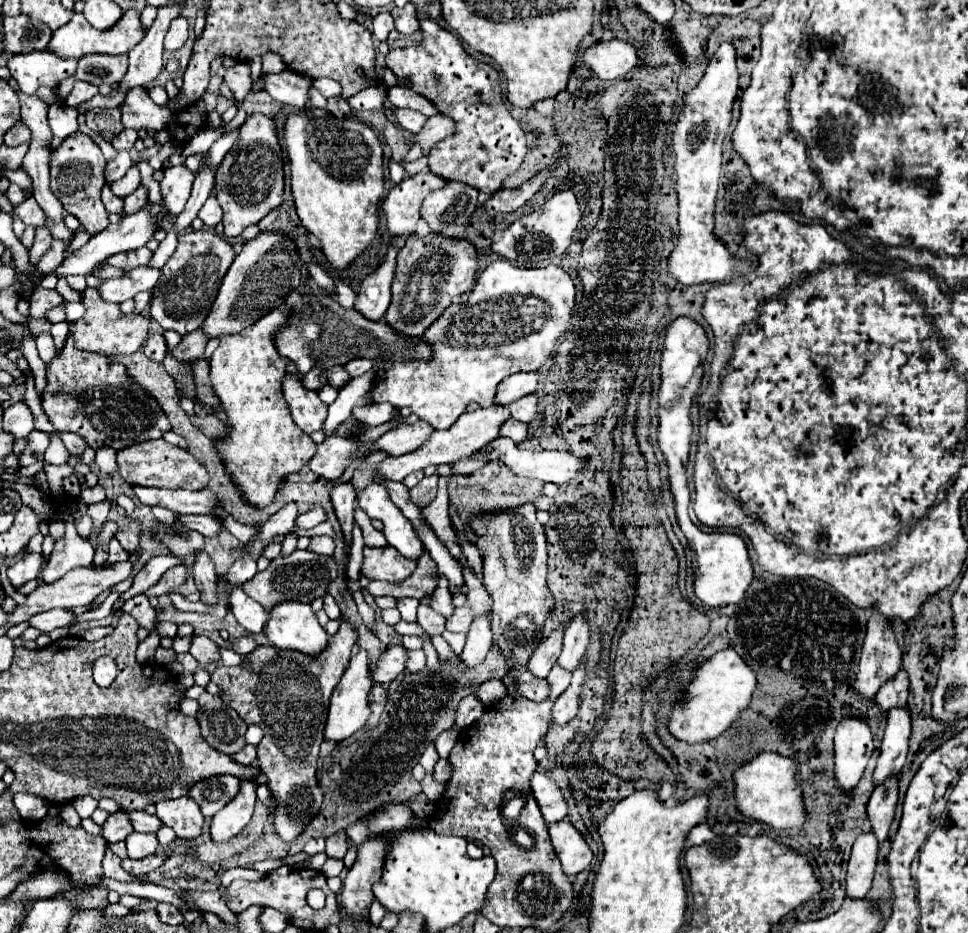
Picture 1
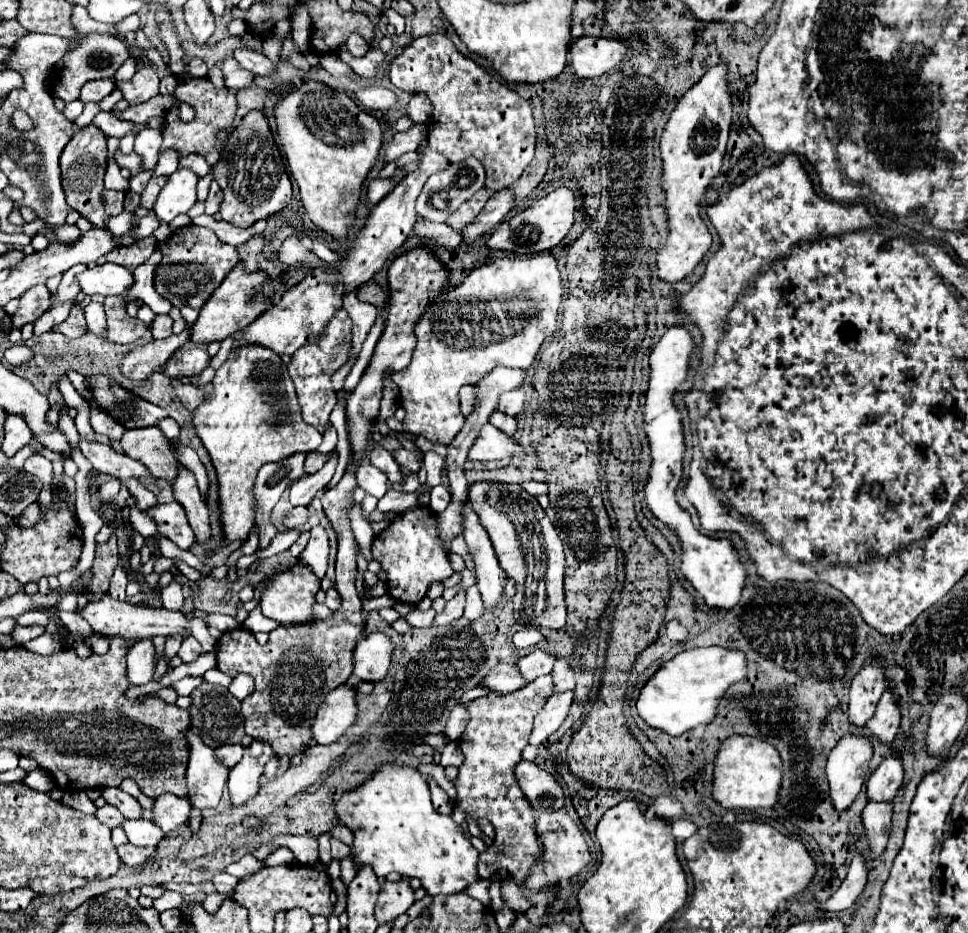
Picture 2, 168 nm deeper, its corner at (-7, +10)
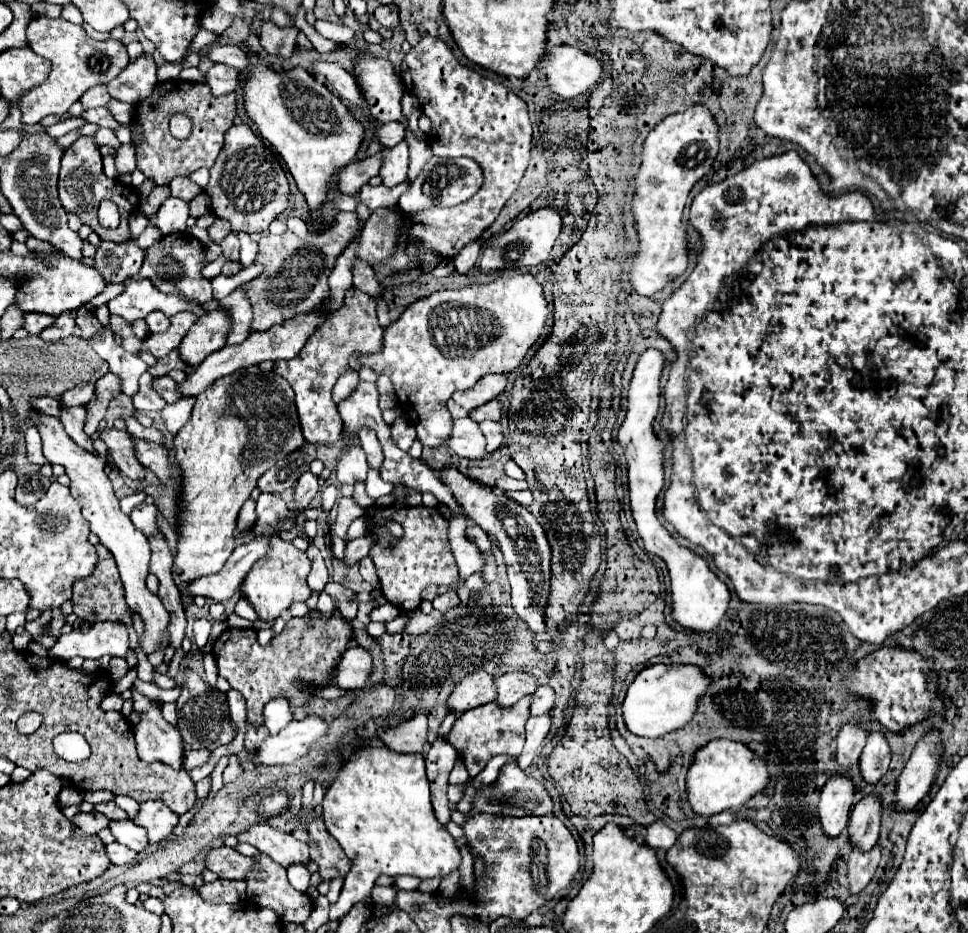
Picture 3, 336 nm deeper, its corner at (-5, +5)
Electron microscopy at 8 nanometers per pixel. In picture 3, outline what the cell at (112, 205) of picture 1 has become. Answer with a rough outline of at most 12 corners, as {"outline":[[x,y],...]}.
{"outline":[[101,147],[105,175],[109,179],[117,177],[115,169],[115,149]]}

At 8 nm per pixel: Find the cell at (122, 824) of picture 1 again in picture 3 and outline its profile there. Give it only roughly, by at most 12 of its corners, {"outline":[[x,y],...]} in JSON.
{"outline":[[97,811],[77,813],[73,823],[85,833],[99,833],[111,821]]}

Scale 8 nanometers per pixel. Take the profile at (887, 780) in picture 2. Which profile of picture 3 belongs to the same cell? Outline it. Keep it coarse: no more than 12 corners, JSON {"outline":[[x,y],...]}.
{"outline":[[881,795],[851,811],[851,843],[869,851],[879,841]]}

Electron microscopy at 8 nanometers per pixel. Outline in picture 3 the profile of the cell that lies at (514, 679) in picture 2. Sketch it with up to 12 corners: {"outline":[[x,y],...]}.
{"outline":[[477,671],[451,693],[451,711],[495,701],[495,677]]}

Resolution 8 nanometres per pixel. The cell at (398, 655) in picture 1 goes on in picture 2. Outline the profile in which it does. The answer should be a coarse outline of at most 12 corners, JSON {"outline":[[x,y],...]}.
{"outline":[[381,632],[361,638],[353,650],[353,674],[383,680],[393,644]]}

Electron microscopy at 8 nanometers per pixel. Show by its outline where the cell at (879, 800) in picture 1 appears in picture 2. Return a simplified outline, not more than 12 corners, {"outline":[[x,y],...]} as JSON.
{"outline":[[869,802],[863,826],[871,860],[887,846],[893,802]]}

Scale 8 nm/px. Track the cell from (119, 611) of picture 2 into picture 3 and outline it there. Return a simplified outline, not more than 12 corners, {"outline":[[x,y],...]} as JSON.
{"outline":[[97,621],[87,633],[61,635],[47,655],[125,657],[125,623]]}

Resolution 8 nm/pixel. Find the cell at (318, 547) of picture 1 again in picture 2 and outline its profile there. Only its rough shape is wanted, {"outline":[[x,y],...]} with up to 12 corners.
{"outline":[[323,526],[311,528],[301,558],[313,574],[325,574],[329,538]]}

